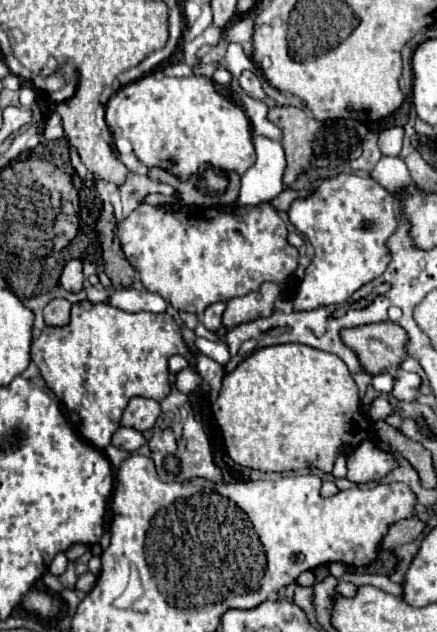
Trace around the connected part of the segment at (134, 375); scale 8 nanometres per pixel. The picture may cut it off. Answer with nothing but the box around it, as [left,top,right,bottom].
[32,301,224,449]

